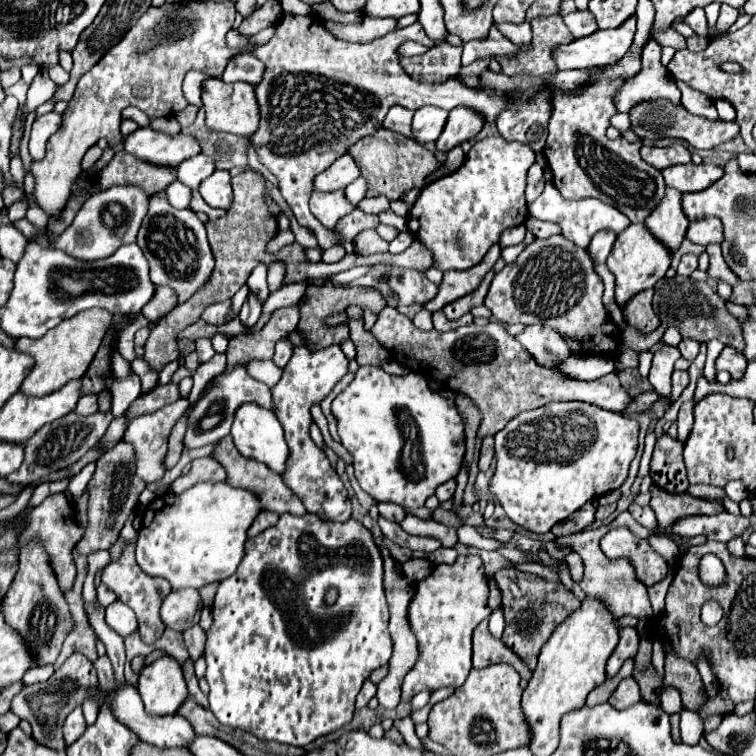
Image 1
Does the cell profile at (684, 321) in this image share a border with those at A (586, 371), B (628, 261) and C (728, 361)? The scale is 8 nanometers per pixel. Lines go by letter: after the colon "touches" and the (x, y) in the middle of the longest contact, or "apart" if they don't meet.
A: apart
B: touches (657, 281)
C: touches (735, 348)

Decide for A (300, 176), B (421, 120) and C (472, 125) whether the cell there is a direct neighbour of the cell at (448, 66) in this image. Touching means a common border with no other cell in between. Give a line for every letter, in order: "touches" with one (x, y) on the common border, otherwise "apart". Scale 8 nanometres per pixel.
A: touches (420, 80)
B: apart
C: apart

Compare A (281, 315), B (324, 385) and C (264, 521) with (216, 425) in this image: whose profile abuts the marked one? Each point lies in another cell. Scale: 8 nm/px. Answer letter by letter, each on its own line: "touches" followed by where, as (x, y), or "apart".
A: touches (233, 367)
B: touches (271, 398)
C: apart

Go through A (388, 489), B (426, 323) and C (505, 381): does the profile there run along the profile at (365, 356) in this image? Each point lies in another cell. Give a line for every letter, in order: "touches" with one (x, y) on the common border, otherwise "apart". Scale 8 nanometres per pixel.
A: touches (369, 365)
B: apart
C: touches (380, 343)

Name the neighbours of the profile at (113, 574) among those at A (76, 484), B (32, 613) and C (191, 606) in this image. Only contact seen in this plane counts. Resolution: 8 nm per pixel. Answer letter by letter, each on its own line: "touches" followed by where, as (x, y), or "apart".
A: apart
B: apart
C: touches (160, 608)

